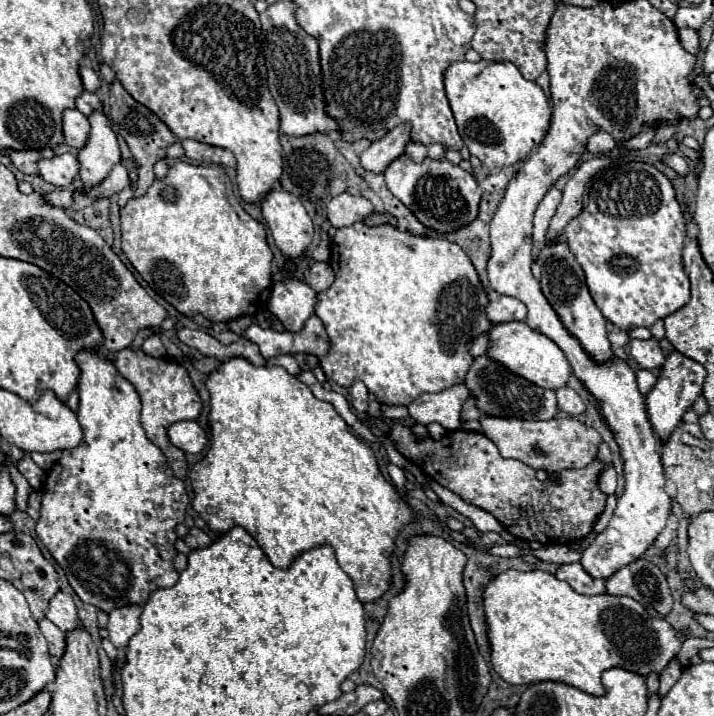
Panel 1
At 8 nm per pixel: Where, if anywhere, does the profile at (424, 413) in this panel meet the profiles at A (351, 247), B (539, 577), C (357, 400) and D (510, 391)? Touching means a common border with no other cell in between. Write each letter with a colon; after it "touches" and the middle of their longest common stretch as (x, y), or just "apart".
A: touches (435, 392)
B: apart
C: apart
D: touches (468, 388)

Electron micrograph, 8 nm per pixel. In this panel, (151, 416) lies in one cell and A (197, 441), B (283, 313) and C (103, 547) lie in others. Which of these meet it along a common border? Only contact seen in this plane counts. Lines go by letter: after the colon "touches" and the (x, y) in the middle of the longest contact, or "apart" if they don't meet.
A: touches (168, 437)
B: apart
C: touches (142, 425)

